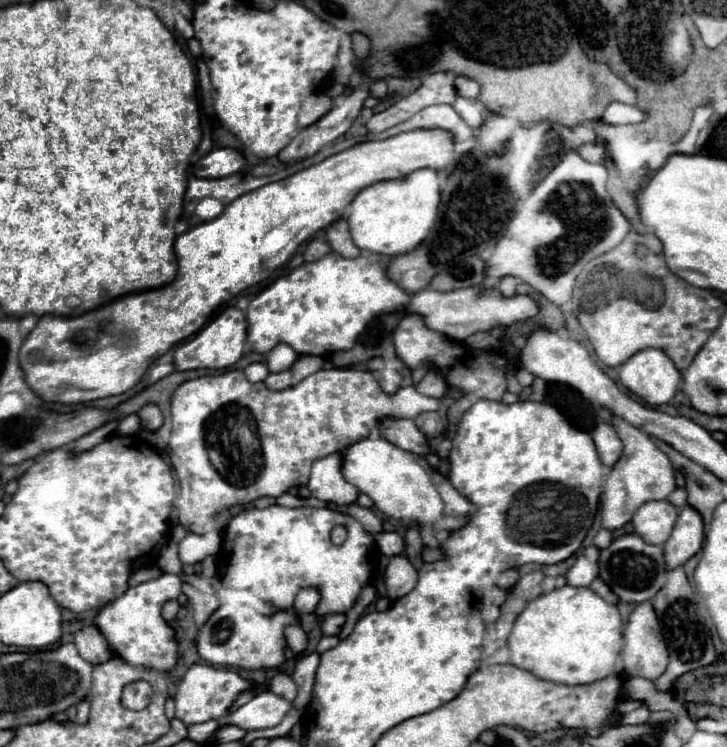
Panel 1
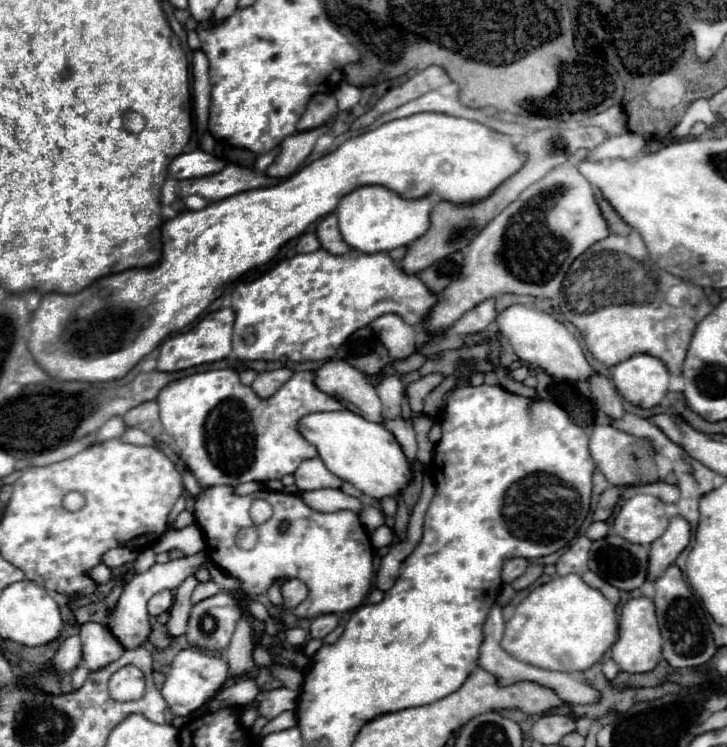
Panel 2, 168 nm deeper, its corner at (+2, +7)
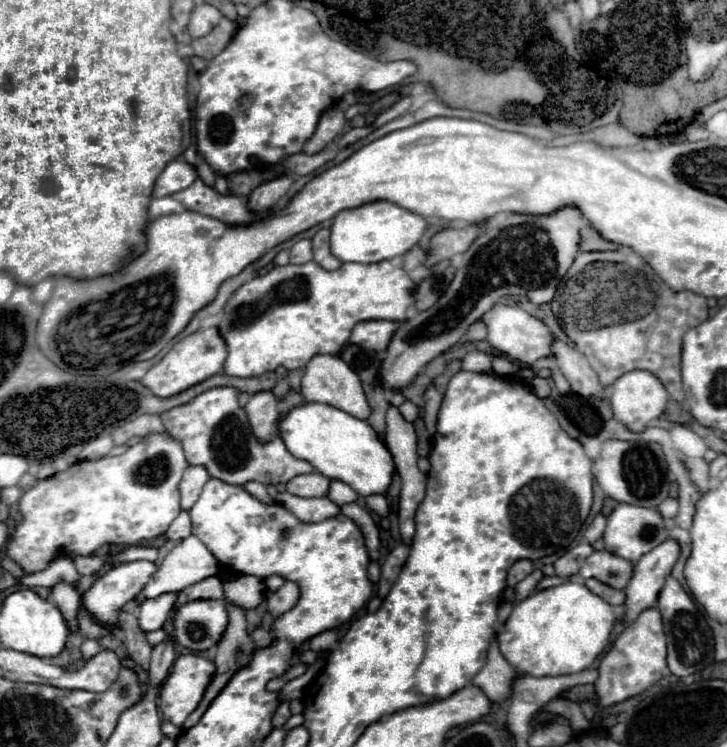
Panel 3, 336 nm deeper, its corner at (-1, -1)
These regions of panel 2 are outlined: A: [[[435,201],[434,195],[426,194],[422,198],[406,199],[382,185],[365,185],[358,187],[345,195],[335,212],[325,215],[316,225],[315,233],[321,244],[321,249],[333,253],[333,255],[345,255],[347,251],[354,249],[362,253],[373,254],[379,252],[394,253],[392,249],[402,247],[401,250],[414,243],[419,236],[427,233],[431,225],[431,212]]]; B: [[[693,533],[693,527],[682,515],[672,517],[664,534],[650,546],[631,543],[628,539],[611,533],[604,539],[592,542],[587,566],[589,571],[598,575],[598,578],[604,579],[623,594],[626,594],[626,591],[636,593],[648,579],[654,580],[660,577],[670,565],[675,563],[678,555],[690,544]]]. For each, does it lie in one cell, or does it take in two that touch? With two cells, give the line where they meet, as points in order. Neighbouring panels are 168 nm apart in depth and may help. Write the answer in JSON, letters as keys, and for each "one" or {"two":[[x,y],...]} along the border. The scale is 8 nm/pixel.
{"A":{"two":[[335,212],[337,227],[341,237],[351,248]]},"B":{"two":[[649,546],[647,574],[649,578]]}}

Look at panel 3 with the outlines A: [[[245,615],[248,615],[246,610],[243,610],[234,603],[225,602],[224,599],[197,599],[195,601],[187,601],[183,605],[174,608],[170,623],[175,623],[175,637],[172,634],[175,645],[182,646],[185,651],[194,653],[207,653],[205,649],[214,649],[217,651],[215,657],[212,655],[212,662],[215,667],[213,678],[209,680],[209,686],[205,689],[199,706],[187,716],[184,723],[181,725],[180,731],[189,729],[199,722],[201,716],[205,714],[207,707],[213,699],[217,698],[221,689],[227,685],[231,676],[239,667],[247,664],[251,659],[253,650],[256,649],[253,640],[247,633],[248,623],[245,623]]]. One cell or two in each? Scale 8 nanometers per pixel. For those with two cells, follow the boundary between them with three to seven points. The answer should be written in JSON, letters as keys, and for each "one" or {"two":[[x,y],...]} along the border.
{"A":{"two":[[226,602],[226,626],[214,649]]}}

